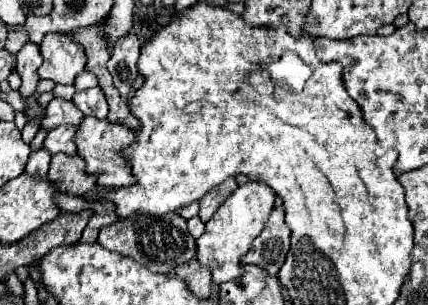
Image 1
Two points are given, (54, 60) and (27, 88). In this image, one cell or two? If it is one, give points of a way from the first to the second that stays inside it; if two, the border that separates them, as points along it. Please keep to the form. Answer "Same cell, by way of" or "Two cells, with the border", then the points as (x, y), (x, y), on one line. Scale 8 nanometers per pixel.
Two cells, with the border (40, 45), (41, 56), (44, 60), (43, 65), (38, 69), (37, 72), (38, 77), (40, 79)

